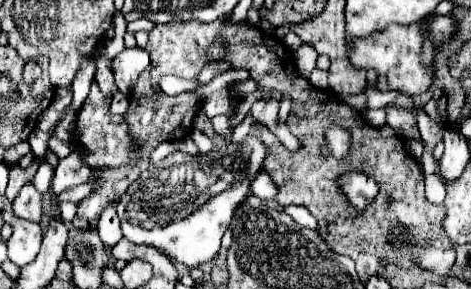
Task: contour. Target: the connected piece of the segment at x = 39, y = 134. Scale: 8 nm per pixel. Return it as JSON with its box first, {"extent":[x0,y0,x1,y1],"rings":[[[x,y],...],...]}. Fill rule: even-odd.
{"extent":[28,128,50,154],"rings":[[[36,128],[36,130],[30,134],[30,138],[28,138],[28,142],[30,142],[30,146],[32,146],[32,152],[34,152],[34,154],[44,154],[46,148],[48,148],[48,138],[50,138],[48,132],[42,132],[40,128]]]}

